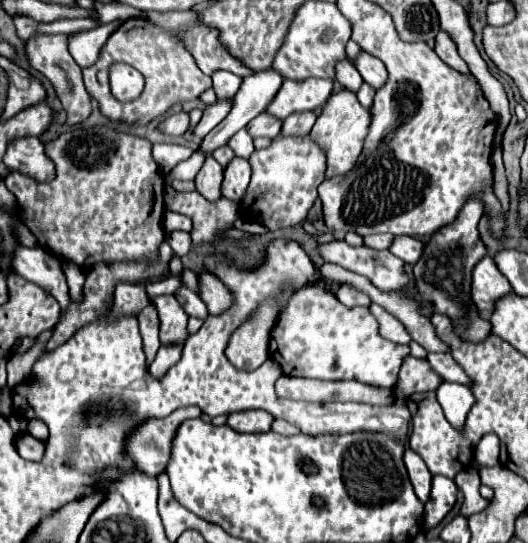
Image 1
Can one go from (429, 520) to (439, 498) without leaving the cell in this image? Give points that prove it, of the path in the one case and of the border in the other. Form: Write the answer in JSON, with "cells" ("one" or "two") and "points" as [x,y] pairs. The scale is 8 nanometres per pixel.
{"cells":"one","points":[[439,511]]}

